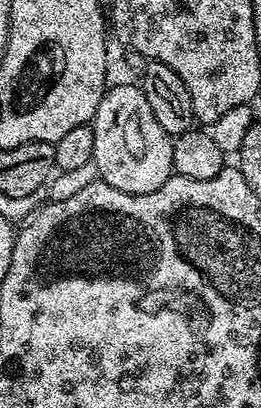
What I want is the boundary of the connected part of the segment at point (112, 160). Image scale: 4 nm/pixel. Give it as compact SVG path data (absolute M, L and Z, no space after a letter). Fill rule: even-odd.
M140 85L113 86L106 89L103 100L99 100L99 108L95 112L92 123L95 136L95 152L92 165L97 166L100 181L111 184L111 188L119 188L119 192L146 194L155 192L155 188L163 188L165 181L173 177L173 138L155 120L155 112L151 112L151 104L147 104L147 96Z

